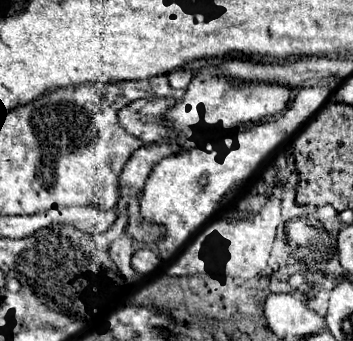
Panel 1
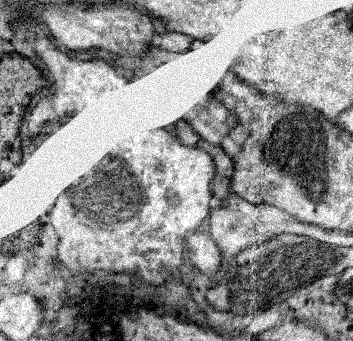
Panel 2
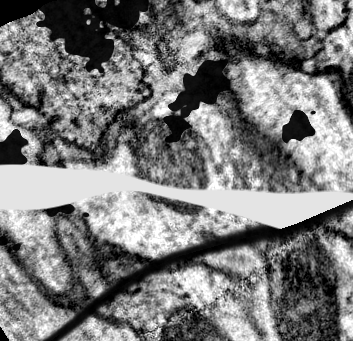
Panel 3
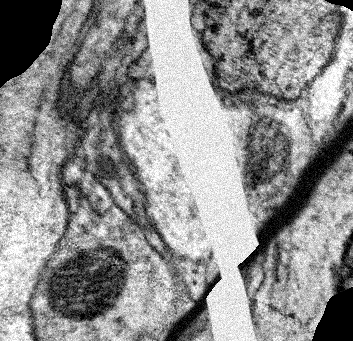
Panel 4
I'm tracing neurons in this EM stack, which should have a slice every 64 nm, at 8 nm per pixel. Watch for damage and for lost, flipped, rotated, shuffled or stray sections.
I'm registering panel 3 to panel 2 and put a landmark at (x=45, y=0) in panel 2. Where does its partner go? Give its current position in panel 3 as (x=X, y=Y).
(x=10, y=226)

